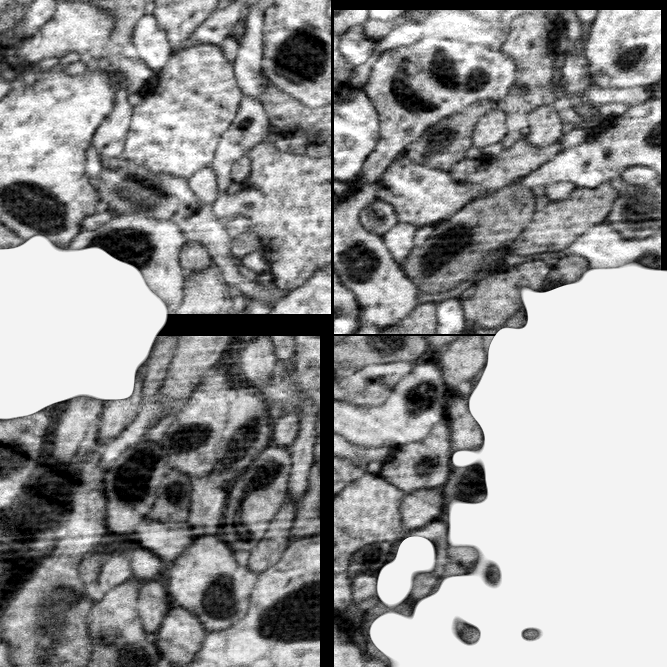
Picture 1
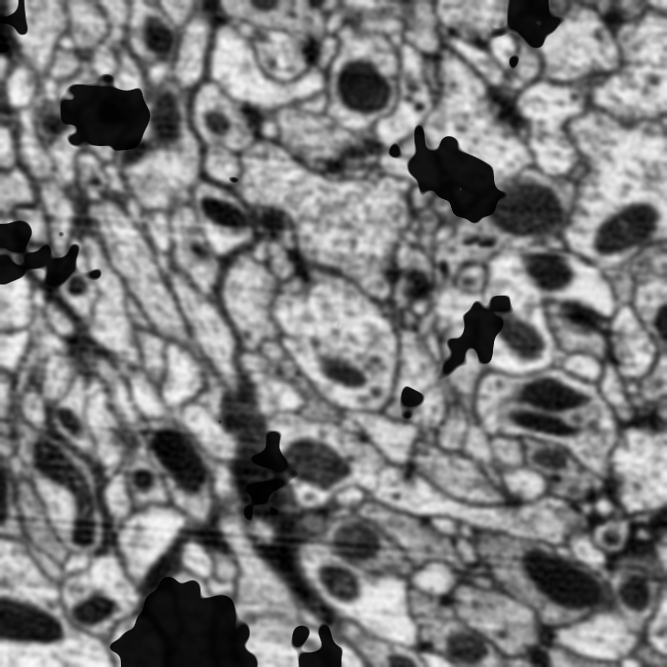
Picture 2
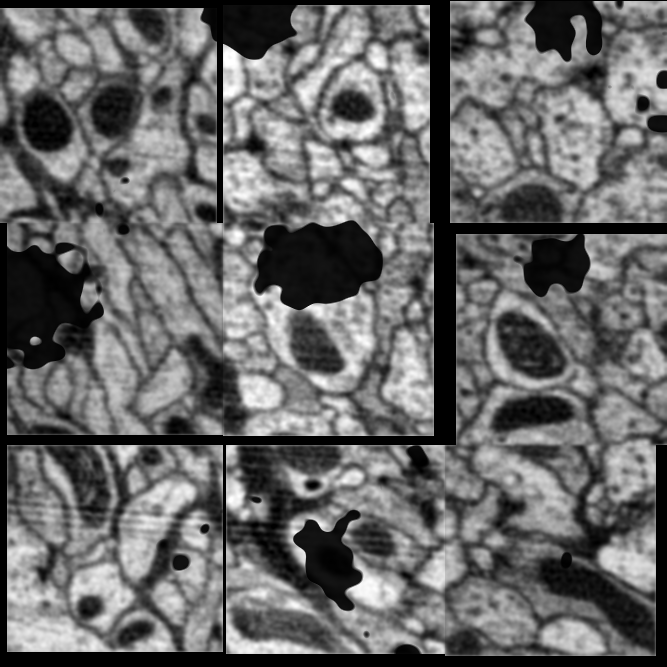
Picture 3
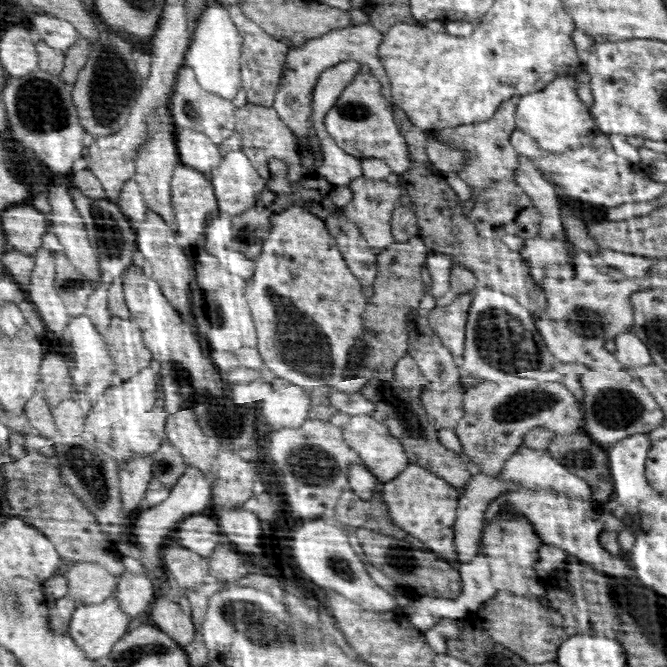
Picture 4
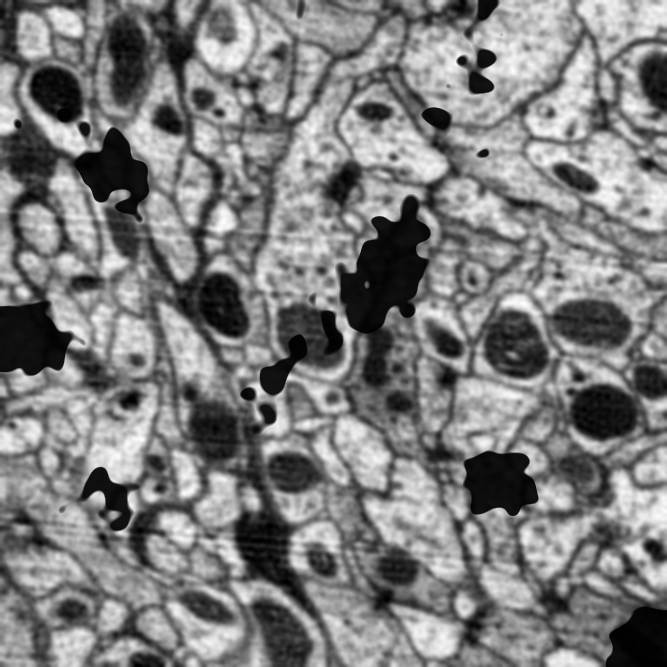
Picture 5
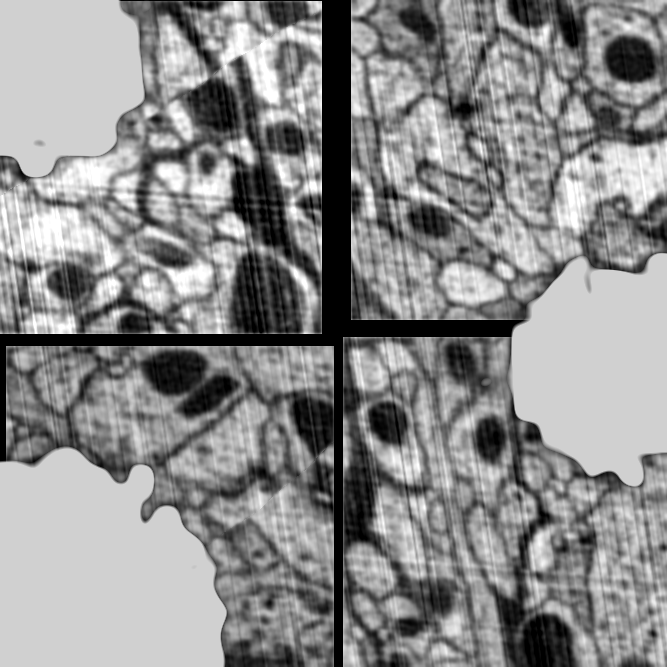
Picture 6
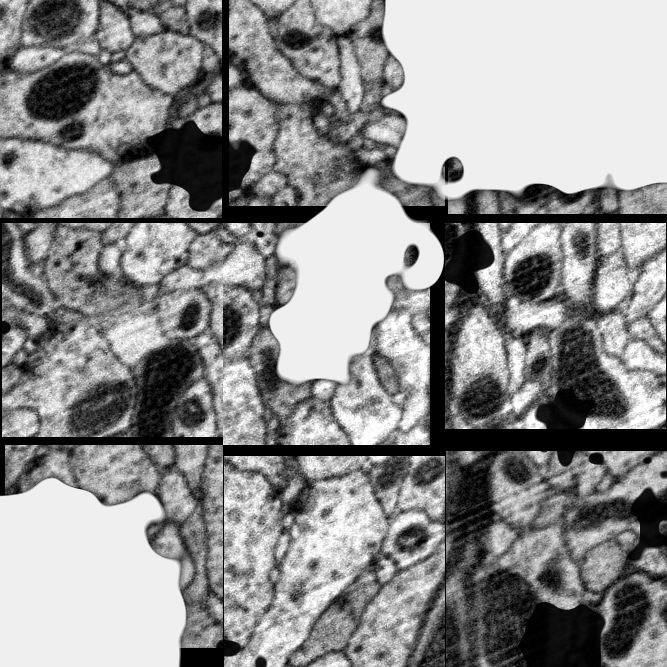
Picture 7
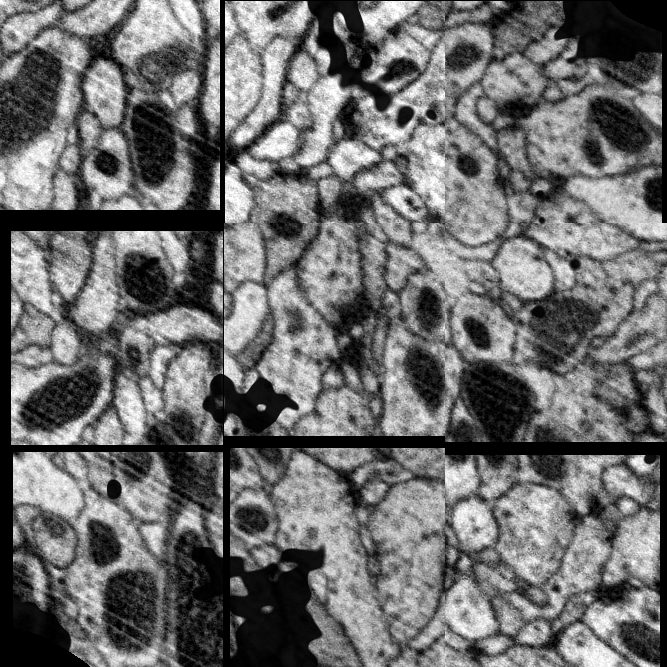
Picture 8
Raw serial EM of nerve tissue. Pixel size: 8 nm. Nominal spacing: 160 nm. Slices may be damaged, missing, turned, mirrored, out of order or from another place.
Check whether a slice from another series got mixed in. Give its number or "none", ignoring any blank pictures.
none

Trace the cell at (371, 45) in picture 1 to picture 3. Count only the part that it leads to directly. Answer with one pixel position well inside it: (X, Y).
(643, 356)

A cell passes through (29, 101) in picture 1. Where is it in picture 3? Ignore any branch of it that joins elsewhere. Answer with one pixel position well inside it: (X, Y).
(647, 201)

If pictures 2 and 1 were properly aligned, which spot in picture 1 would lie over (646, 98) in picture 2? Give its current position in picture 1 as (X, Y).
(17, 78)

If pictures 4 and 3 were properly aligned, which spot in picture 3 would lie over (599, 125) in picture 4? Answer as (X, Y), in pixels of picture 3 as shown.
(618, 123)

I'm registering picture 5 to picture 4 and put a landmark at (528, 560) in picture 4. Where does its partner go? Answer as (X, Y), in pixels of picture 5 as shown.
(514, 562)

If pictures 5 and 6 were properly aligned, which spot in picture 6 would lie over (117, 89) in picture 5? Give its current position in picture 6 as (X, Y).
(450, 432)

